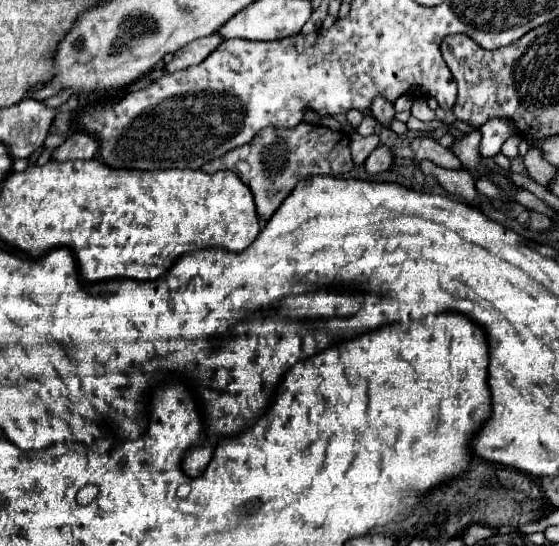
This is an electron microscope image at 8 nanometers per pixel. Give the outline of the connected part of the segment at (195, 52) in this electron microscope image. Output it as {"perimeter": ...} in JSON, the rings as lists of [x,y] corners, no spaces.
{"perimeter":[[[216,33],[210,35],[210,37],[202,37],[202,39],[194,41],[194,43],[188,43],[186,47],[182,47],[182,49],[178,49],[174,53],[172,61],[166,65],[166,71],[174,73],[178,69],[186,69],[186,67],[202,63],[220,43],[222,43],[222,39]]]}

